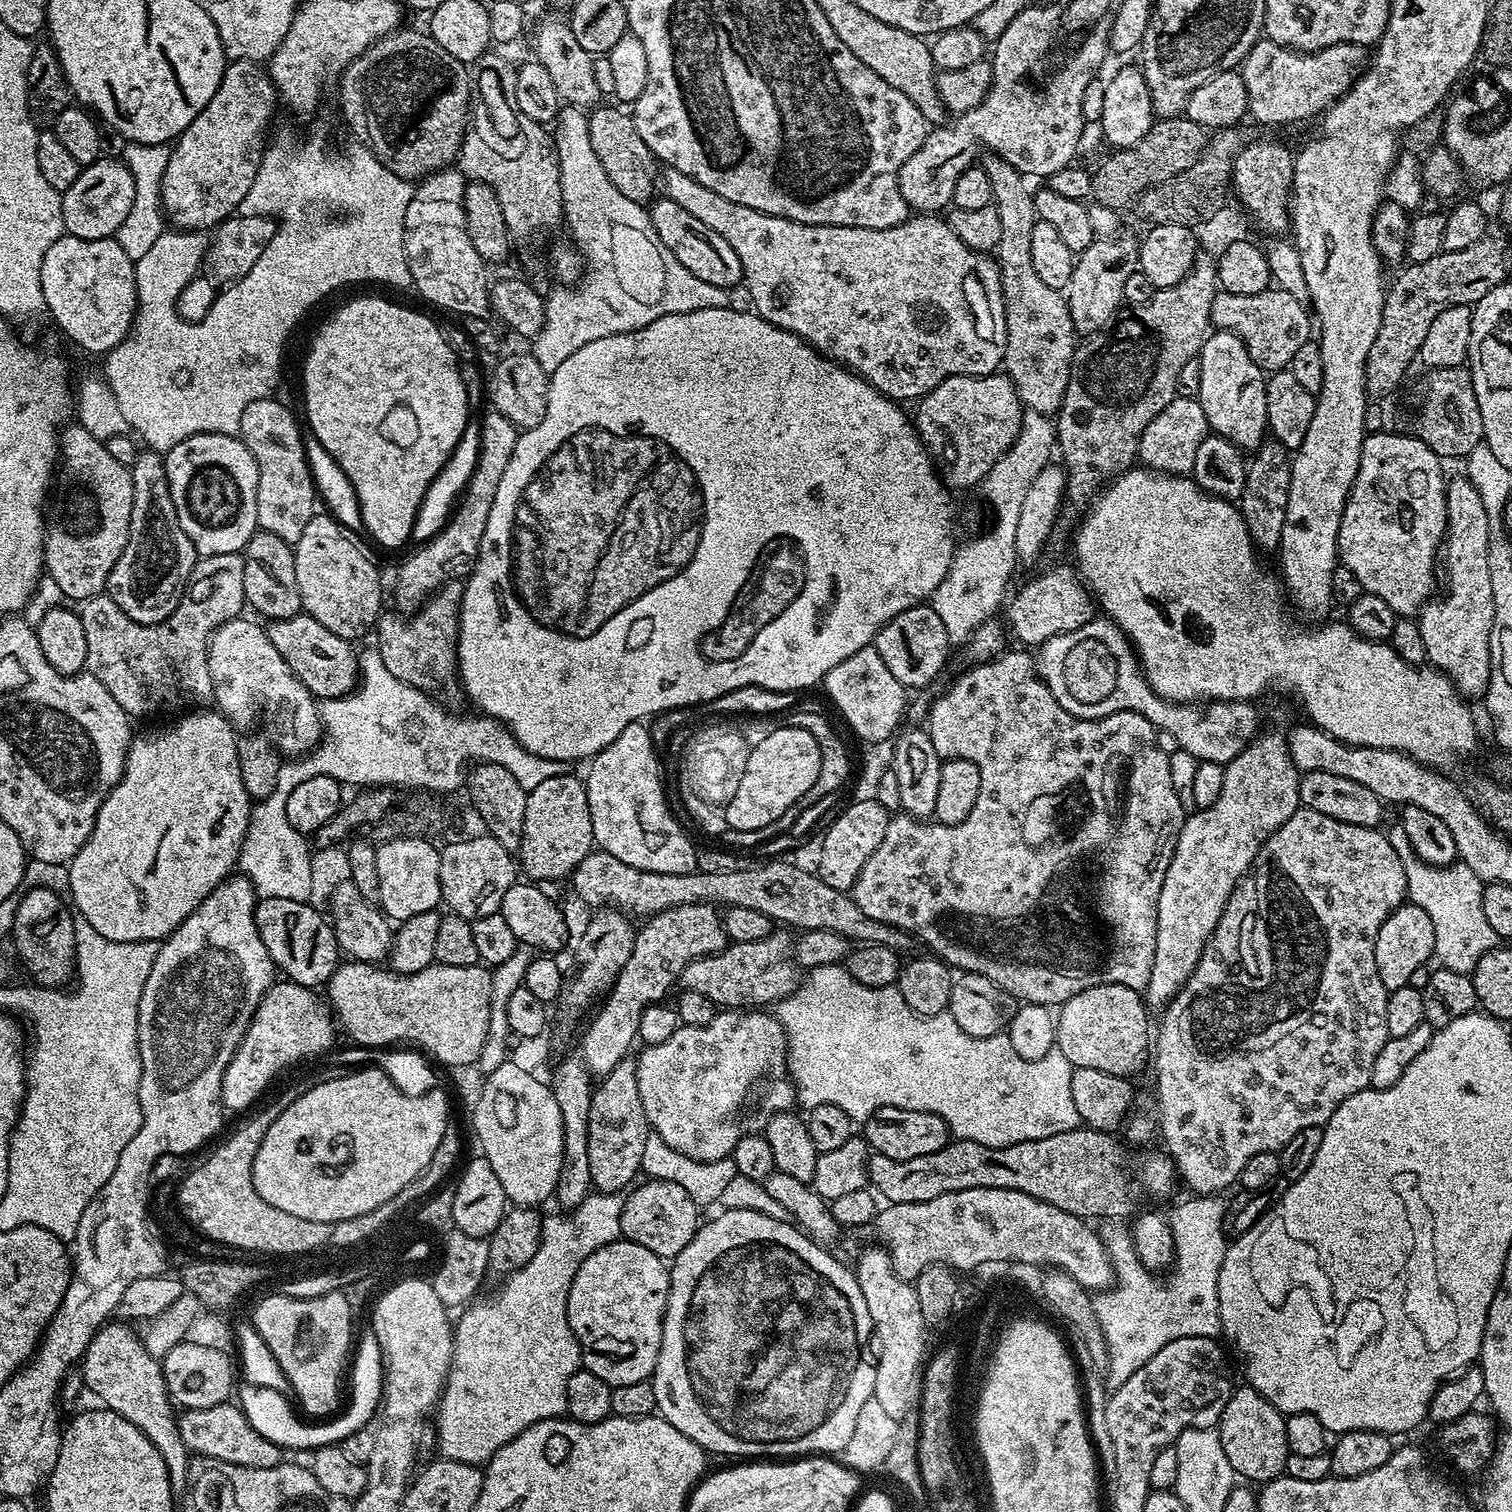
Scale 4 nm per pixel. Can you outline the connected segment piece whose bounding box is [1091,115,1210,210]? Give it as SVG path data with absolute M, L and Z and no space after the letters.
M1183 115L1157 119L1153 123L1152 129L1146 134L1146 138L1142 138L1142 142L1138 142L1133 148L1117 148L1109 151L1110 154L1101 162L1100 169L1095 169L1092 178L1091 199L1097 204L1117 210L1123 209L1123 204L1131 205L1134 198L1141 196L1147 188L1158 186L1162 182L1182 174L1182 170L1194 166L1196 159L1204 153L1209 139L1209 133L1204 125L1187 119Z

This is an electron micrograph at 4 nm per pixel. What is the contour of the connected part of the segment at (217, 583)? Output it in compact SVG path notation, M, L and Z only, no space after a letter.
M240 552L218 554L197 559L194 570L188 579L186 595L178 602L174 614L157 624L139 624L130 618L107 594L91 596L79 605L82 630L86 630L86 665L106 690L110 690L114 702L122 706L129 718L148 716L151 712L172 712L175 708L192 710L213 699L214 685L208 665L208 643L212 634L226 622L237 619L240 611L245 611L244 598L244 558Z

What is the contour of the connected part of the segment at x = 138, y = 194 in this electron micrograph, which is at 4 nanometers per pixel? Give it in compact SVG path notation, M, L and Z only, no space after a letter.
M125 143L122 159L128 165L130 174L134 174L134 206L130 206L130 214L126 214L126 222L118 226L114 239L118 246L126 250L131 260L143 258L158 242L158 238L166 231L166 217L162 207L162 174L166 174L166 162L169 149L163 144Z

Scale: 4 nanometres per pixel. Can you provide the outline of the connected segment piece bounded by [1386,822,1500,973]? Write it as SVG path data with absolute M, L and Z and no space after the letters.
M1398 822L1393 823L1390 830L1387 829L1386 835L1406 870L1407 899L1422 906L1433 923L1433 955L1437 963L1456 973L1471 973L1476 968L1478 958L1489 949L1497 947L1500 942L1482 911L1483 881L1465 864L1433 865L1420 859Z

